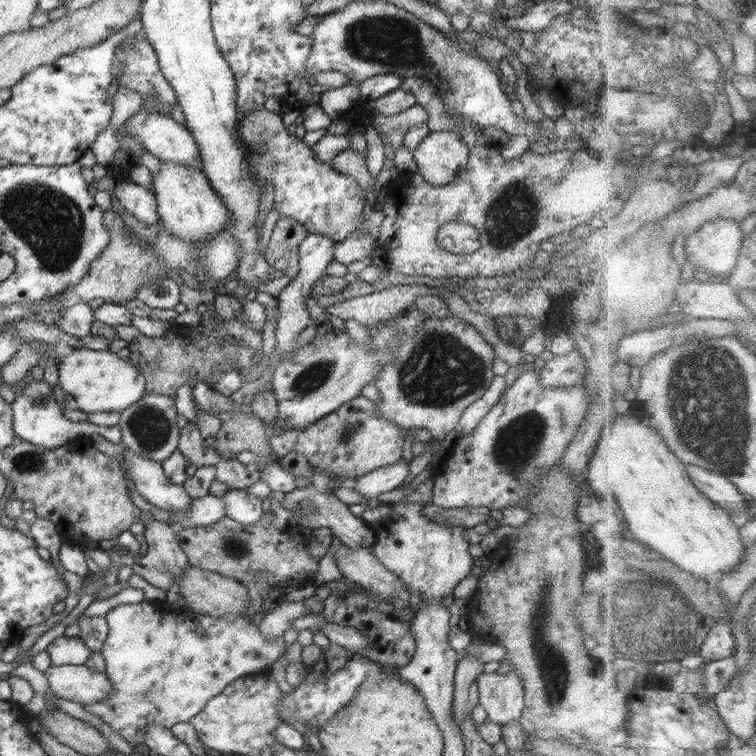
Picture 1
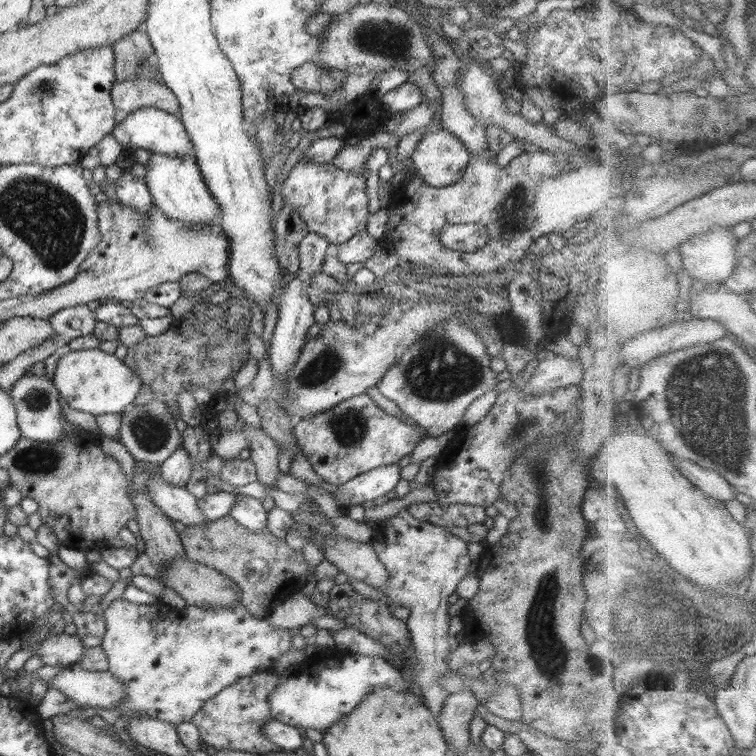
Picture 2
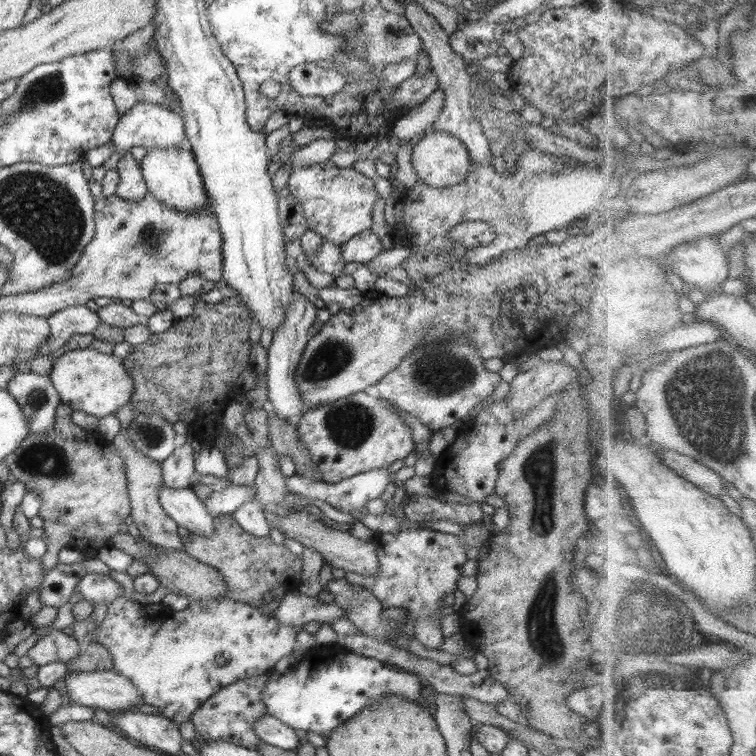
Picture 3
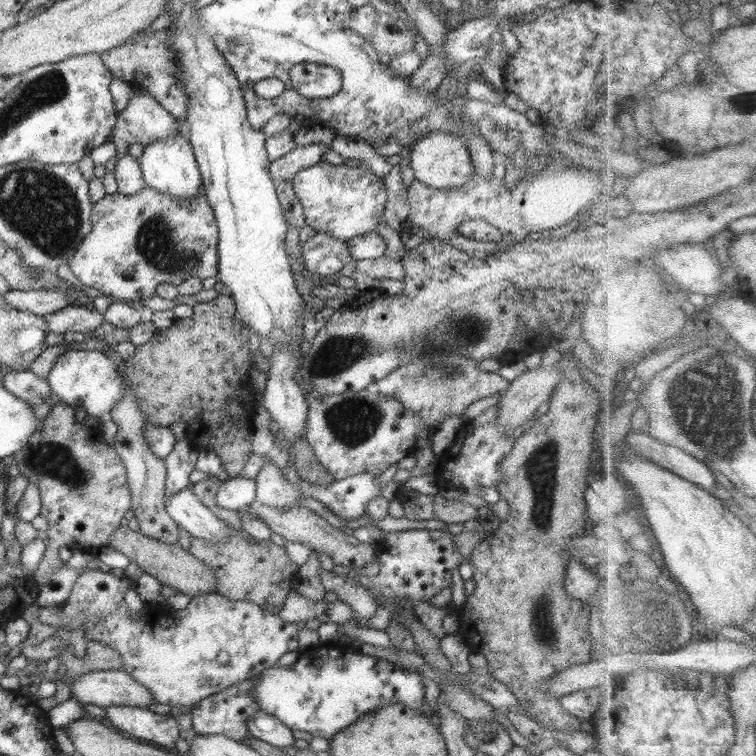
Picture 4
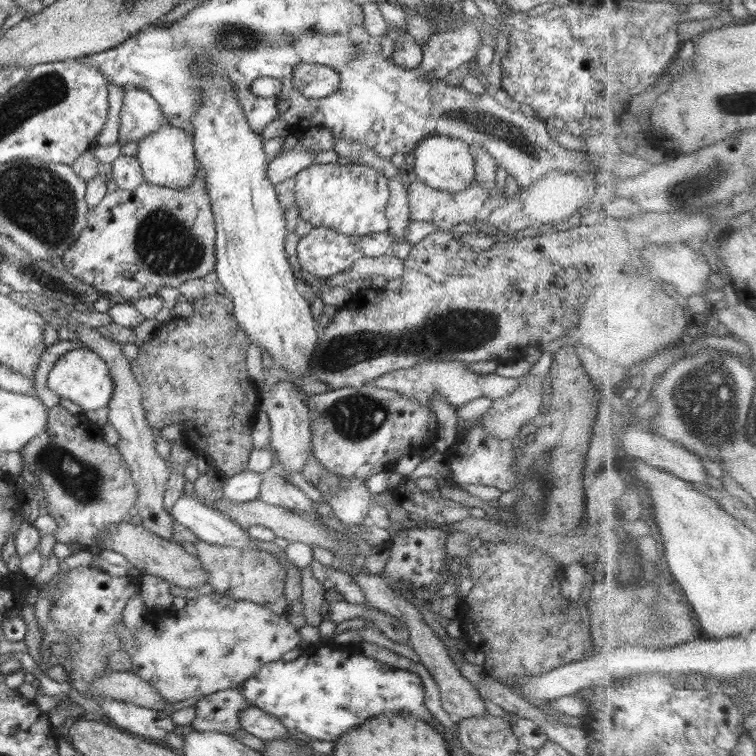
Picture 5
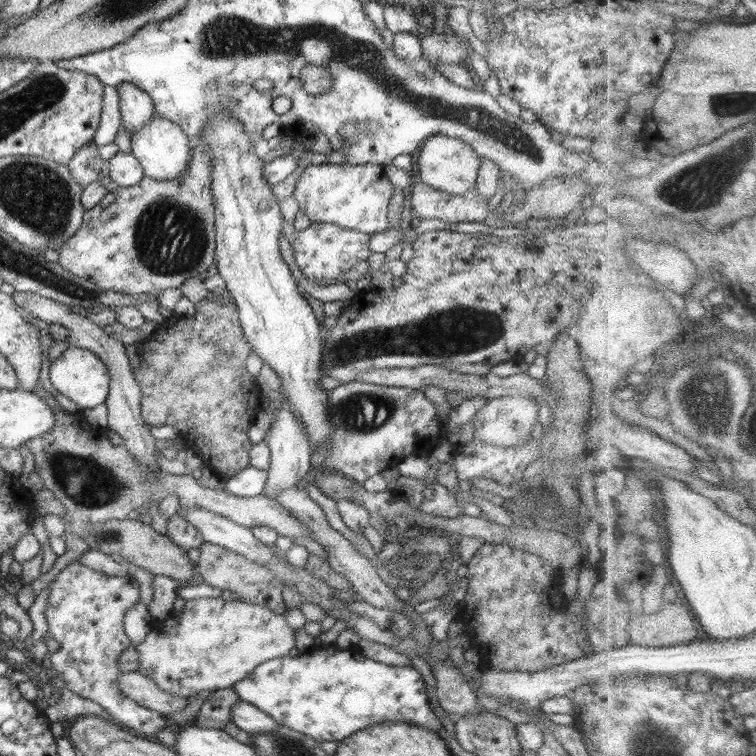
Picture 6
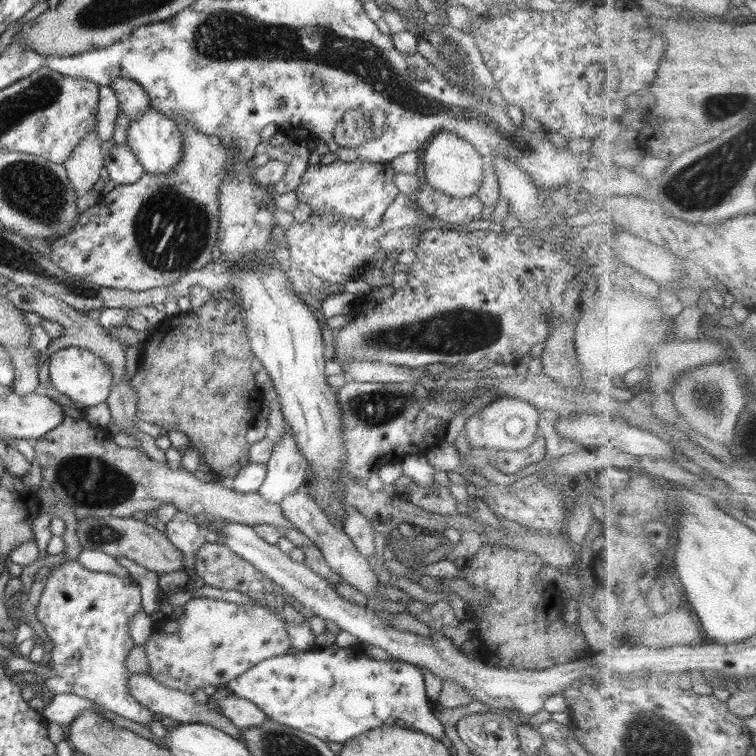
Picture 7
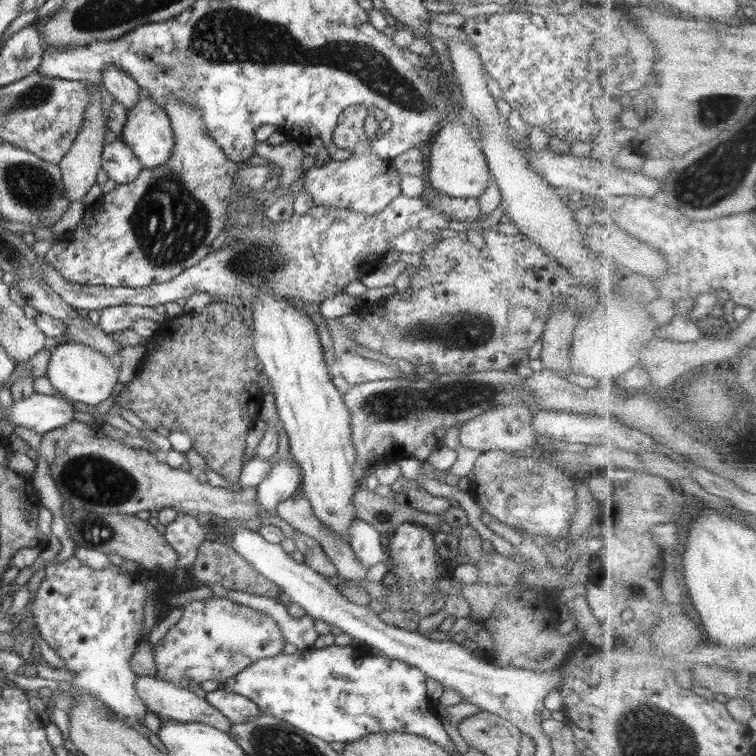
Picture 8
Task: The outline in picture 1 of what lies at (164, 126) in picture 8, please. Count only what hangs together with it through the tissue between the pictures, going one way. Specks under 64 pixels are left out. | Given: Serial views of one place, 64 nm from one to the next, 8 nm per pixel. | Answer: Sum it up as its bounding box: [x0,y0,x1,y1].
[152,161,232,246]

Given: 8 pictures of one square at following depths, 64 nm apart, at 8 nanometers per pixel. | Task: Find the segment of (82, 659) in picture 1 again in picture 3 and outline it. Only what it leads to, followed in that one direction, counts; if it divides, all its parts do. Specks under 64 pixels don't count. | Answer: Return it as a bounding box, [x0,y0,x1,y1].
[27,629,84,666]

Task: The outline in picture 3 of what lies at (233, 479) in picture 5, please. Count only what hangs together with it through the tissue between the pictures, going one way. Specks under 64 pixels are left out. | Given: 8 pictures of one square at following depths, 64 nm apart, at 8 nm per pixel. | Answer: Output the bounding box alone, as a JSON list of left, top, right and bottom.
[202,485,255,515]

